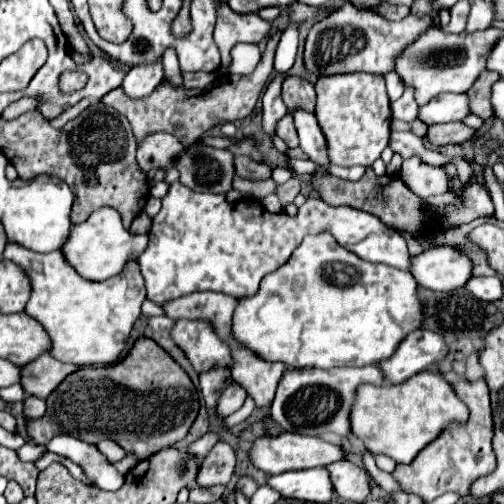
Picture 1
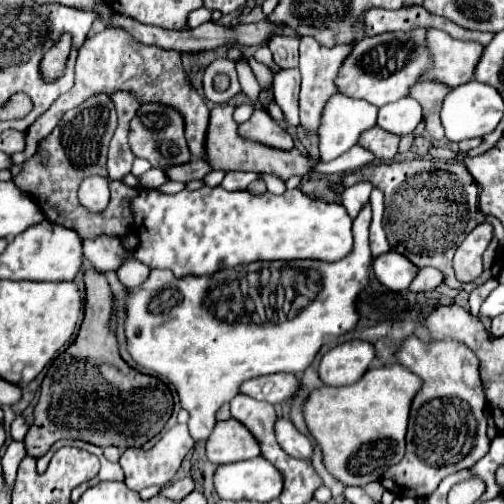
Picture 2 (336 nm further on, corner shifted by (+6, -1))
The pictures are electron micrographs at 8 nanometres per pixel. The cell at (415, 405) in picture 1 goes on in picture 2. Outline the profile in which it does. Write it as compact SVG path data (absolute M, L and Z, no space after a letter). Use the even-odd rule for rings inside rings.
M402 364L370 368L358 386L312 390L302 404L302 412L310 436L322 450L326 470L344 486L366 486L380 480L382 472L404 456L408 410L418 390L420 378Z

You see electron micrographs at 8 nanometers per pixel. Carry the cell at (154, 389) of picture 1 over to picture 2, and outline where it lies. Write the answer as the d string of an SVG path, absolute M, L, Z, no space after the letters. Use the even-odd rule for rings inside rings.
M94 268L84 272L86 302L84 320L76 340L54 358L42 380L40 402L34 408L34 424L24 442L28 454L40 458L62 438L84 440L100 448L142 446L168 422L174 402L168 386L156 378L130 368L118 354L116 334L110 330L110 286L106 276Z

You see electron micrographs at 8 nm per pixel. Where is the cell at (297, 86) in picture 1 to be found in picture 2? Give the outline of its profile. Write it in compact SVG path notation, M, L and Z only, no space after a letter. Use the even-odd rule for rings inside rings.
M274 34L268 42L268 48L272 50L274 62L280 68L290 68L296 66L298 62L298 38L296 36L282 36L282 34ZM280 56L280 58L278 58ZM292 56L292 58L290 58Z

